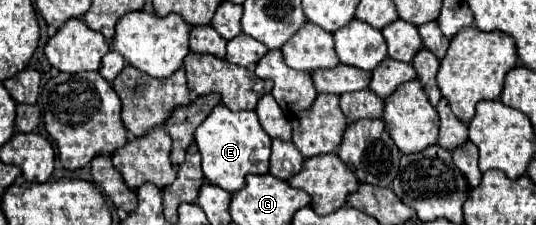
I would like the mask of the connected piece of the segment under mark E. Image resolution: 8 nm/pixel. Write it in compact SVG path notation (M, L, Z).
M217 104L195 130L195 144L199 146L205 178L227 192L243 188L247 174L267 174L269 170L271 138L261 128L253 110L231 112L227 106Z

